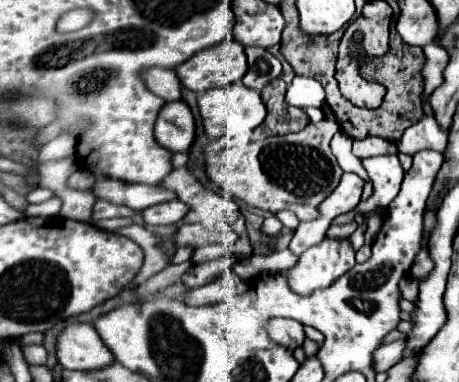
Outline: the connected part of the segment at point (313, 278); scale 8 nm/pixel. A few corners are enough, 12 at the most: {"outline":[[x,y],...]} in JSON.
{"outline":[[325,237],[289,271],[299,295],[329,287],[355,267],[349,239]]}

